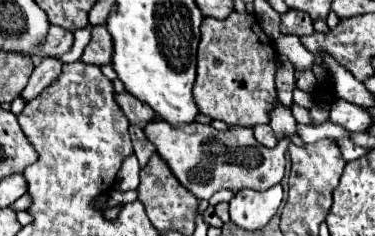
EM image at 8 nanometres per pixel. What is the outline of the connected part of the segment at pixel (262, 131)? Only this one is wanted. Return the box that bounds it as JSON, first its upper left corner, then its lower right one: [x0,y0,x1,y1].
[254,125,278,147]

